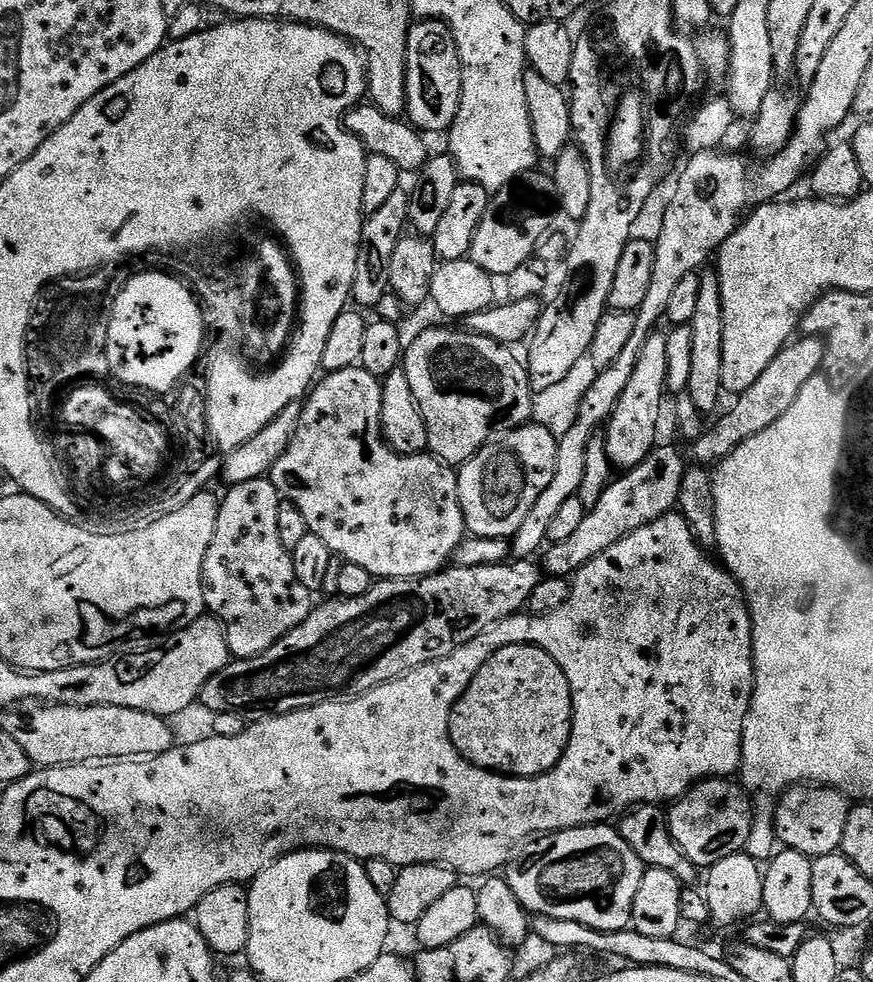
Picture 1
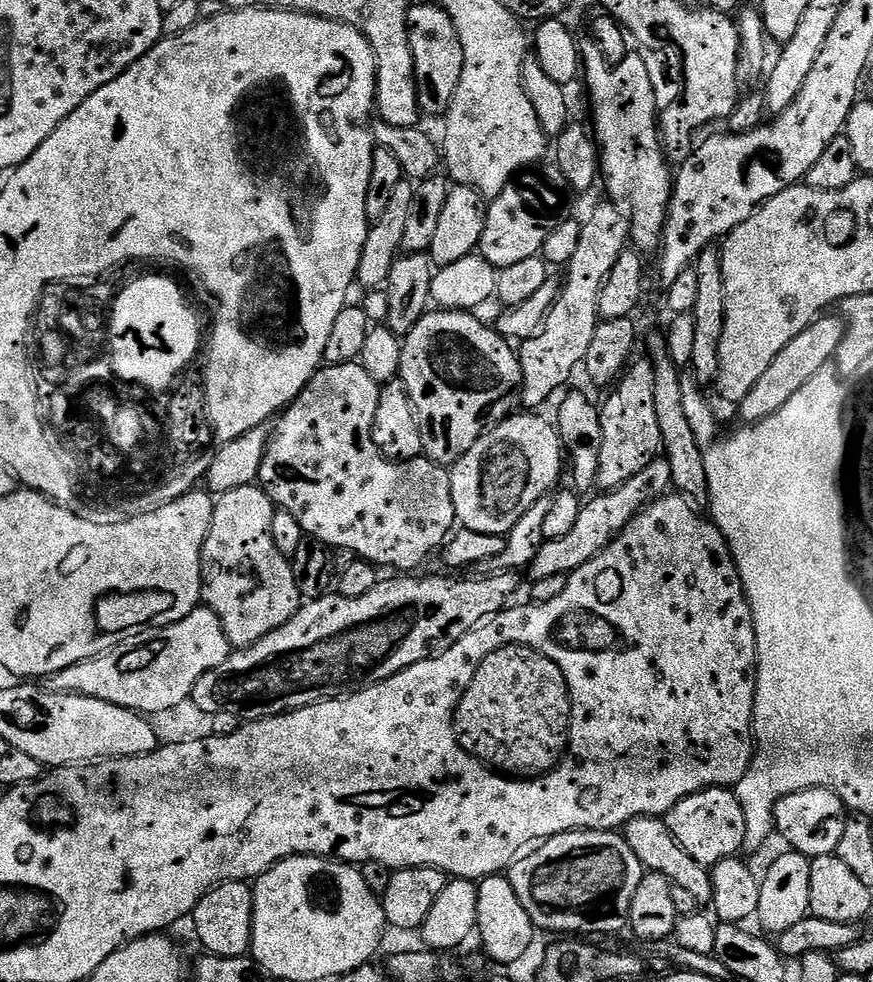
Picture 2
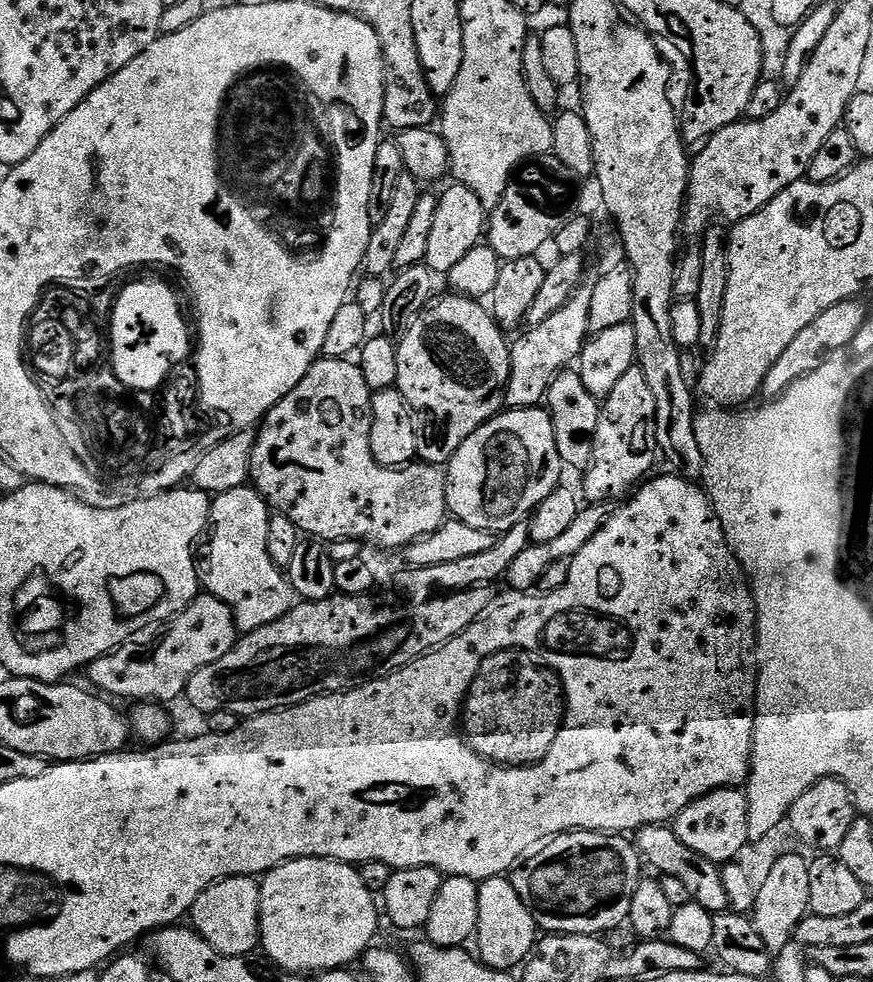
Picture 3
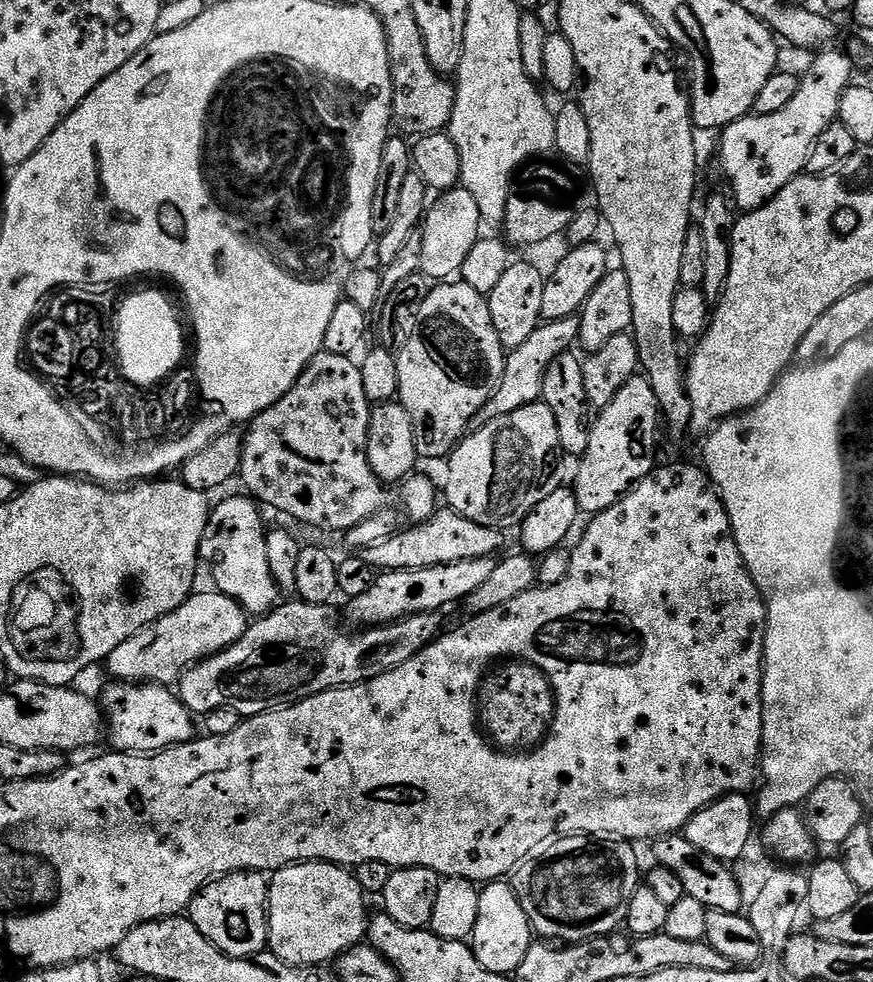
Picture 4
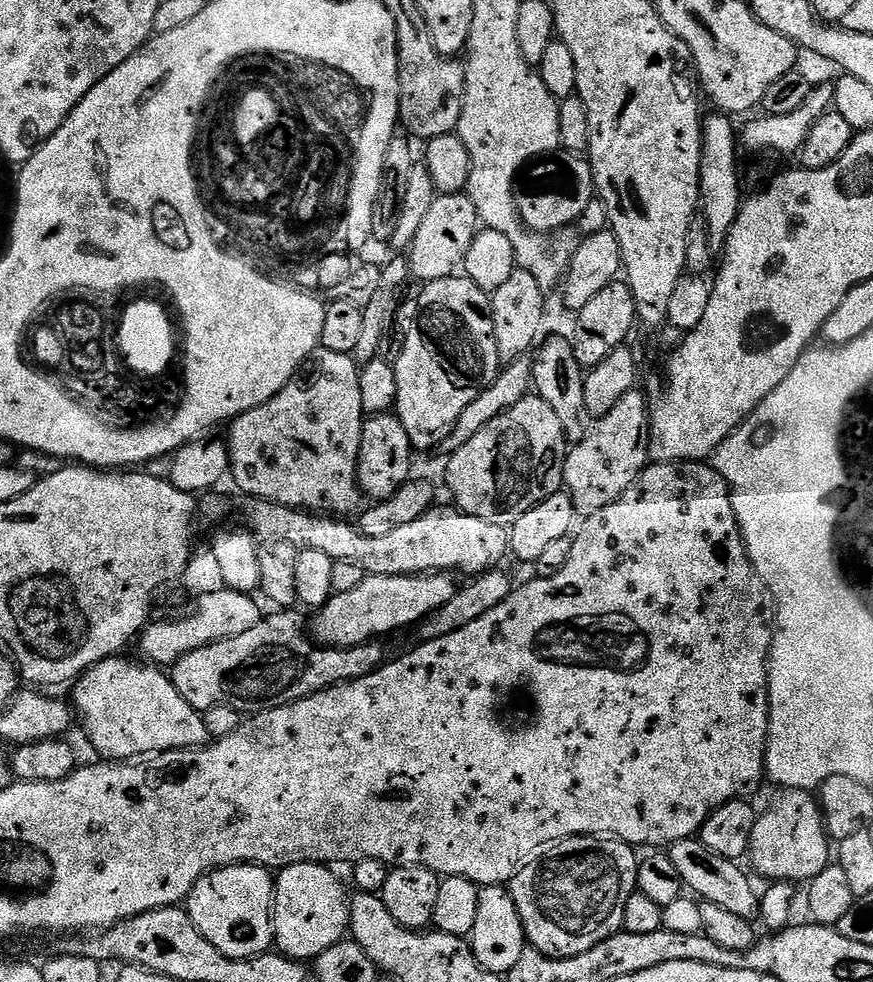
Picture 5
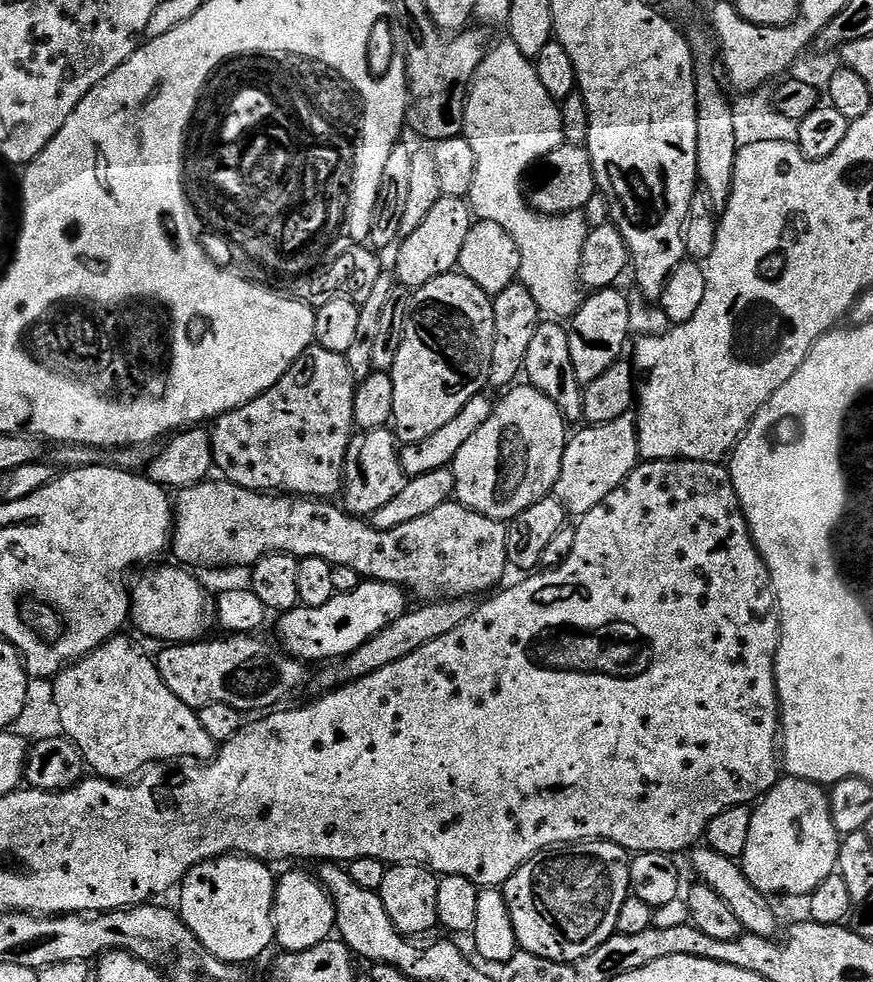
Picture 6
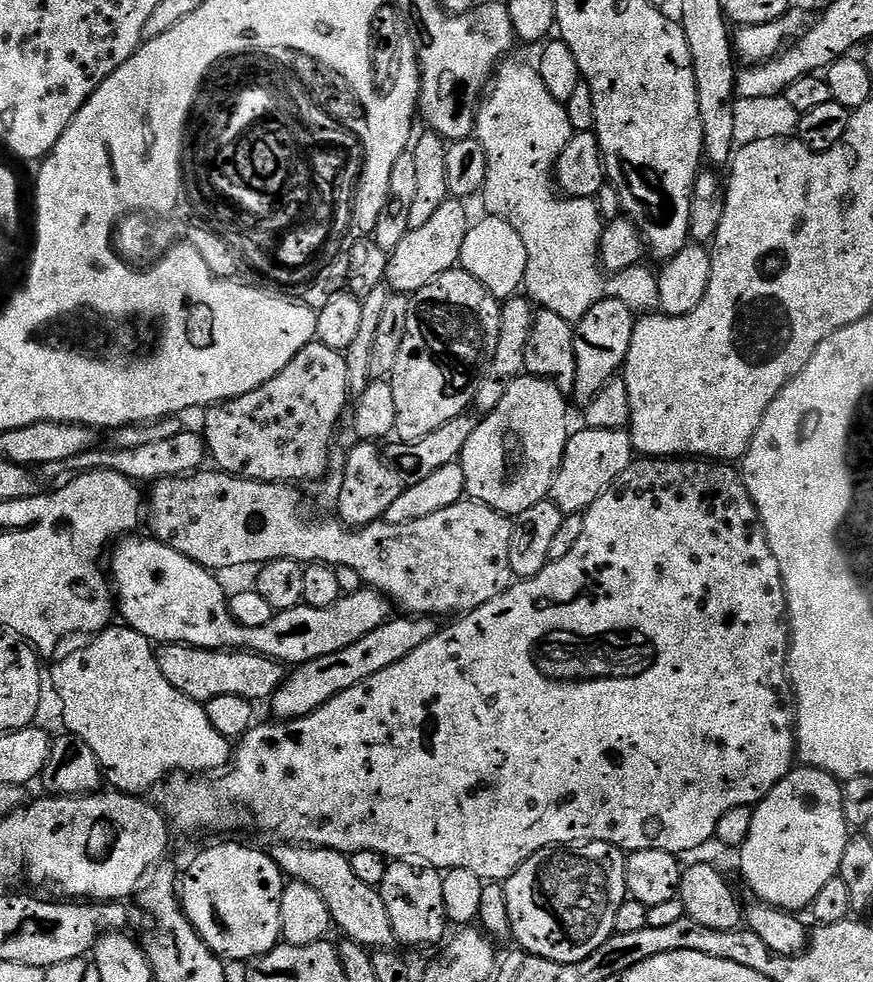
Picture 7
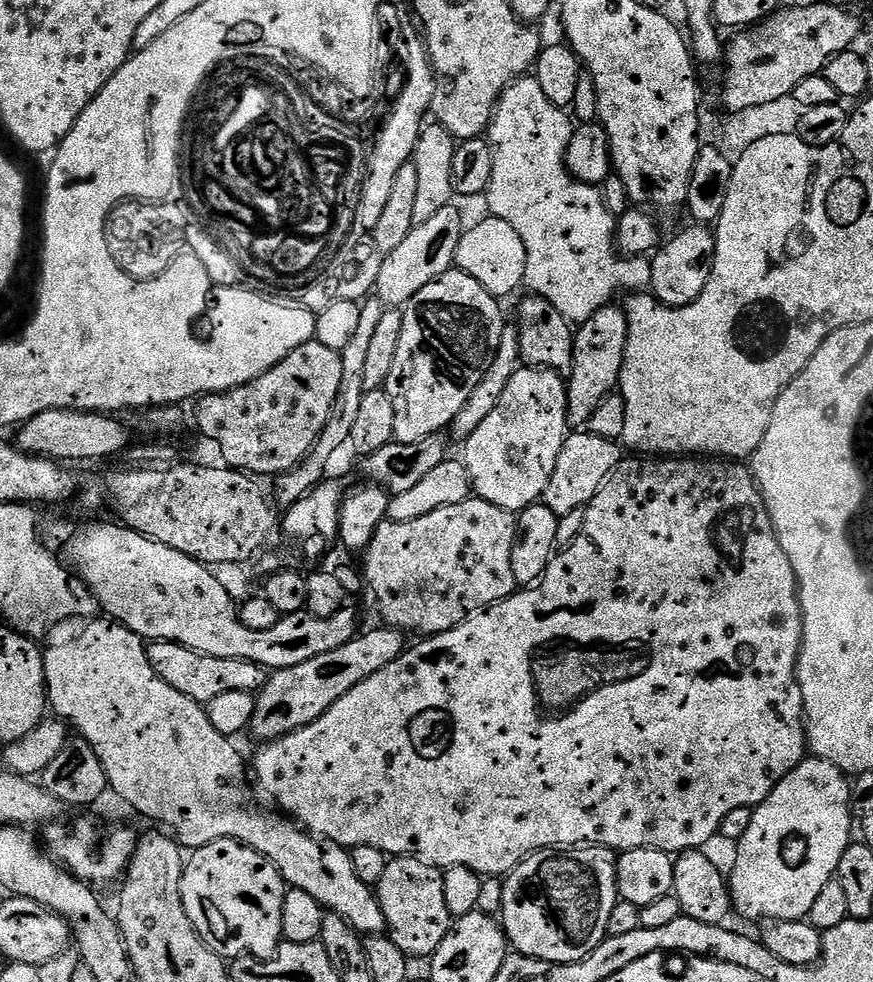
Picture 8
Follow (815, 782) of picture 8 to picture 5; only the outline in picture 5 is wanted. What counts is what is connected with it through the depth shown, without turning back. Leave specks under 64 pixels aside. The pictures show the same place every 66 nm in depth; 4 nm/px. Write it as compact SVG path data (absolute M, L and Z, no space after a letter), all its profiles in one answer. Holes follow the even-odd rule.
M788 790L783 793L784 797L773 806L769 812L759 813L754 834L752 835L752 846L750 849L750 861L757 873L765 881L789 881L807 882L812 880L823 868L830 863L830 837L824 828L824 813L820 810L820 801L811 791Z

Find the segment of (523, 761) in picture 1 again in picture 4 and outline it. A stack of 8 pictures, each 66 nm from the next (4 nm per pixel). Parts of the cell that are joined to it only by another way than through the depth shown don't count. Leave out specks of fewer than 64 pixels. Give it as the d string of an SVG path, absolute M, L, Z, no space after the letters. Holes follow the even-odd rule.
M524 660L501 663L485 675L480 685L478 723L497 749L531 750L537 747L552 727L555 714L556 694L548 675Z

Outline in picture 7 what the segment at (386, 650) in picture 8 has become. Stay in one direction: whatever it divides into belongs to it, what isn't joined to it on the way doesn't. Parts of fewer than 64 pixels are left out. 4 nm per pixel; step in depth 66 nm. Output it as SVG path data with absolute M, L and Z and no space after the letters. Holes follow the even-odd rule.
M400 614L397 617L397 620L392 618L382 626L378 626L378 630L370 630L370 634L354 642L354 646L346 646L322 658L314 658L289 671L280 689L270 697L272 712L276 715L273 717L280 722L291 722L310 715L338 694L350 690L350 686L378 674L378 670L386 670L386 666L394 666L394 662L402 662L402 658L406 658L410 650L418 650L422 642L430 642L430 638L434 638L434 634L438 631L437 617L411 617L407 614Z

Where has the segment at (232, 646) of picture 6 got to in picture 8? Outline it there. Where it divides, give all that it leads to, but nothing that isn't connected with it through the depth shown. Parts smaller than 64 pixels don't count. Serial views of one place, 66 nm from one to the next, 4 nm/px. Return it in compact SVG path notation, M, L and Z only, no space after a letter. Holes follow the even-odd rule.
M158 640L147 645L150 666L178 694L186 694L192 700L202 705L207 705L210 698L218 698L218 694L226 694L226 690L246 690L255 693L263 689L266 679L265 669L254 662L235 660L234 658L210 658L201 652L190 650L184 644L175 644Z

